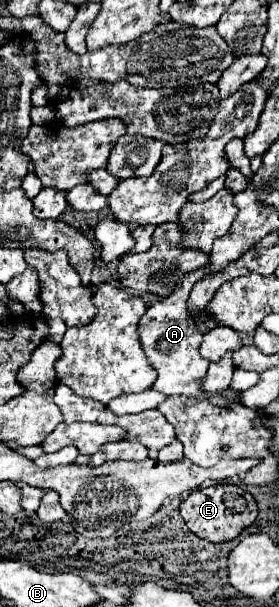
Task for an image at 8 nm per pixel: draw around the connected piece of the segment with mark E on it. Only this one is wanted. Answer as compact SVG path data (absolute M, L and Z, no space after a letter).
M213 485L207 489L195 489L179 507L187 527L201 539L211 543L223 543L235 539L257 517L257 503L253 495L237 485Z

